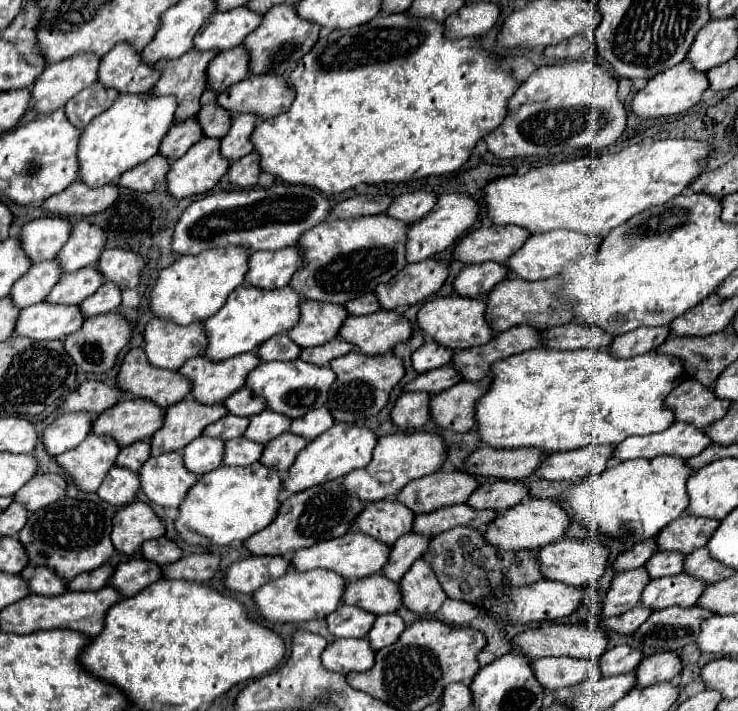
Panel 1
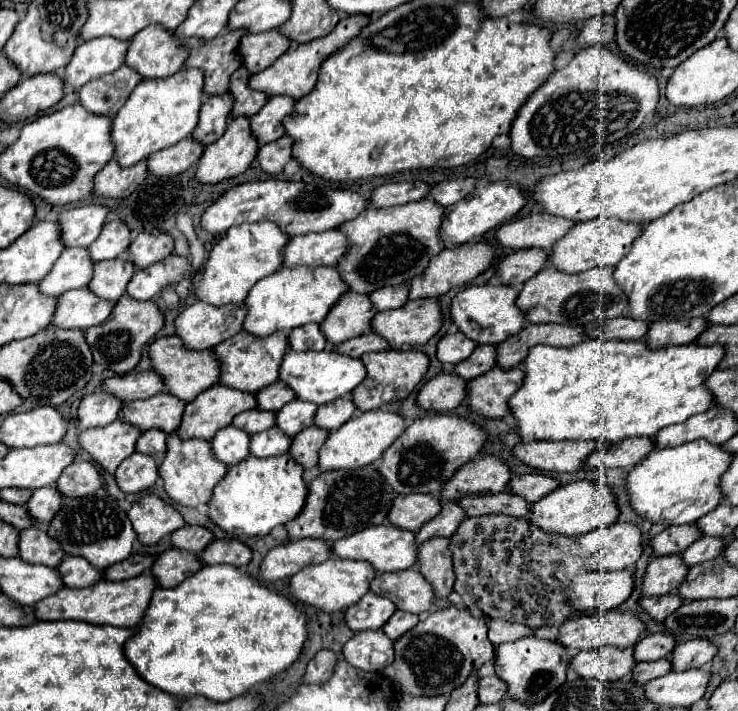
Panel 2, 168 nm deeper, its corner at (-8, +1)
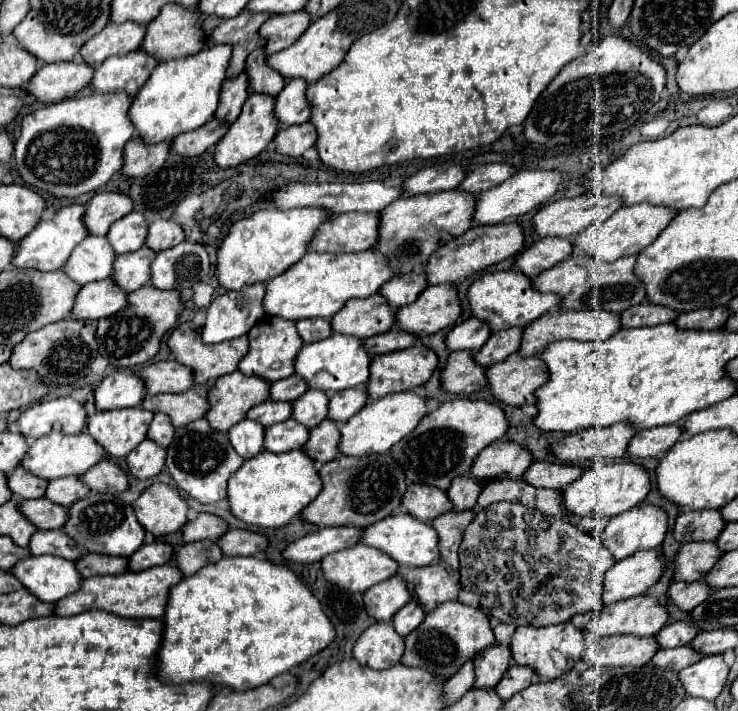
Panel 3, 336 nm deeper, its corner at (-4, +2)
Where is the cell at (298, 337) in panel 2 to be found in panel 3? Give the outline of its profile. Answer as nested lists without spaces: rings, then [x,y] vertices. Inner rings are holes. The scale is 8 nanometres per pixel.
[[[310,319],[310,321],[298,321],[296,323],[300,337],[306,343],[314,343],[314,341],[322,341],[326,337],[332,335],[332,325],[328,319]]]

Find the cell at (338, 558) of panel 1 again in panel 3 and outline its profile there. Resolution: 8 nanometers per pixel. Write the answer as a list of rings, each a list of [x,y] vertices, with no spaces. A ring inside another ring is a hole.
[[[410,513],[390,515],[390,517],[370,525],[370,527],[366,527],[364,535],[362,535],[362,543],[370,545],[370,547],[376,547],[376,549],[382,549],[384,553],[394,557],[394,561],[398,561],[402,565],[424,567],[424,565],[432,565],[432,563],[436,563],[440,559],[438,533],[432,529],[432,525],[418,521]]]

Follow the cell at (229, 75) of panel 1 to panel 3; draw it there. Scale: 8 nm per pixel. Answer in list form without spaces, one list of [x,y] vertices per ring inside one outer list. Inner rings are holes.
[[[306,9],[270,17],[260,27],[262,37],[268,39],[268,43],[266,43],[266,55],[278,53],[278,51],[290,47],[292,43],[296,43],[296,39],[310,27],[310,23],[312,23],[312,19],[306,13]]]

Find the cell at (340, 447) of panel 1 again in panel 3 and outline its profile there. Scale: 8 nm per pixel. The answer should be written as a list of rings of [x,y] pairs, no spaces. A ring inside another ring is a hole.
[[[404,391],[404,393],[390,393],[382,399],[372,399],[366,403],[362,411],[358,411],[352,419],[348,419],[344,425],[340,425],[342,441],[340,441],[340,453],[350,457],[362,457],[366,453],[386,453],[390,451],[402,437],[410,435],[422,417],[428,413],[428,401],[420,393]]]

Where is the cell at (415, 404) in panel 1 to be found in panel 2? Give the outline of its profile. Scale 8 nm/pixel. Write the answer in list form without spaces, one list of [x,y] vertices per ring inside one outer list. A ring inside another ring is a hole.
[[[442,372],[420,388],[416,404],[428,414],[444,414],[460,406],[464,398],[466,398],[466,382],[456,374]]]

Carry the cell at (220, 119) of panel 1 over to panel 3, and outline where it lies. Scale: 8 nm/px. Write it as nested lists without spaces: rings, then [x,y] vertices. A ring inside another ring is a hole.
[[[256,49],[254,53],[250,53],[244,71],[250,77],[250,89],[256,93],[278,95],[286,85],[286,77],[282,77],[266,63],[266,53],[262,49]]]

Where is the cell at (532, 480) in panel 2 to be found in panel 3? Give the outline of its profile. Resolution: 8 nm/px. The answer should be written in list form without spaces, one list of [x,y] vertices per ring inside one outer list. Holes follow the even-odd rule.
[[[534,461],[530,469],[524,473],[524,479],[536,487],[548,489],[564,489],[568,483],[578,479],[584,473],[582,467],[552,463],[552,461]]]

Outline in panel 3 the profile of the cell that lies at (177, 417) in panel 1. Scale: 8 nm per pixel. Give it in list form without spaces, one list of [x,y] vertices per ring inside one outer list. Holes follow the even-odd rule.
[[[234,371],[216,379],[214,389],[208,395],[210,411],[206,419],[218,431],[228,431],[240,423],[246,413],[270,397],[270,383],[256,375],[244,375]]]

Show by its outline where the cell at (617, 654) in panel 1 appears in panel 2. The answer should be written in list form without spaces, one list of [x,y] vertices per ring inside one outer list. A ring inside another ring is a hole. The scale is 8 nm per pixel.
[[[652,634],[644,636],[634,646],[634,660],[636,662],[654,662],[666,658],[674,648],[674,638],[668,634]]]

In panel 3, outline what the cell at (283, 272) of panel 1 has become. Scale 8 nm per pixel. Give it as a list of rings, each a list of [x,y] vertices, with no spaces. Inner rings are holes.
[[[352,211],[352,213],[342,213],[334,215],[330,223],[324,223],[310,249],[318,253],[354,253],[354,251],[366,251],[378,243],[378,229],[380,229],[380,215],[378,213],[362,213],[362,211]]]

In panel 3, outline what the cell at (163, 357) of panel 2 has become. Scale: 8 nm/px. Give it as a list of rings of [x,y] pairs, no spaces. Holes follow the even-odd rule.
[[[186,321],[186,323],[180,323],[170,339],[168,339],[168,345],[176,357],[176,361],[182,361],[184,365],[190,365],[190,369],[194,369],[194,377],[198,383],[206,383],[206,381],[216,381],[218,377],[222,375],[228,375],[232,371],[236,371],[240,359],[248,353],[248,337],[242,335],[234,341],[222,341],[218,345],[208,345],[202,341],[202,327],[196,325],[194,321]]]

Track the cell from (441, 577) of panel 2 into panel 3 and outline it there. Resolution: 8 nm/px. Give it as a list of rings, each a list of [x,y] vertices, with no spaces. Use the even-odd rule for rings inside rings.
[[[466,509],[466,511],[448,511],[434,519],[432,525],[440,535],[440,547],[438,547],[442,553],[440,559],[448,569],[458,567],[458,547],[464,537],[464,529],[472,523],[474,517],[476,511]]]

